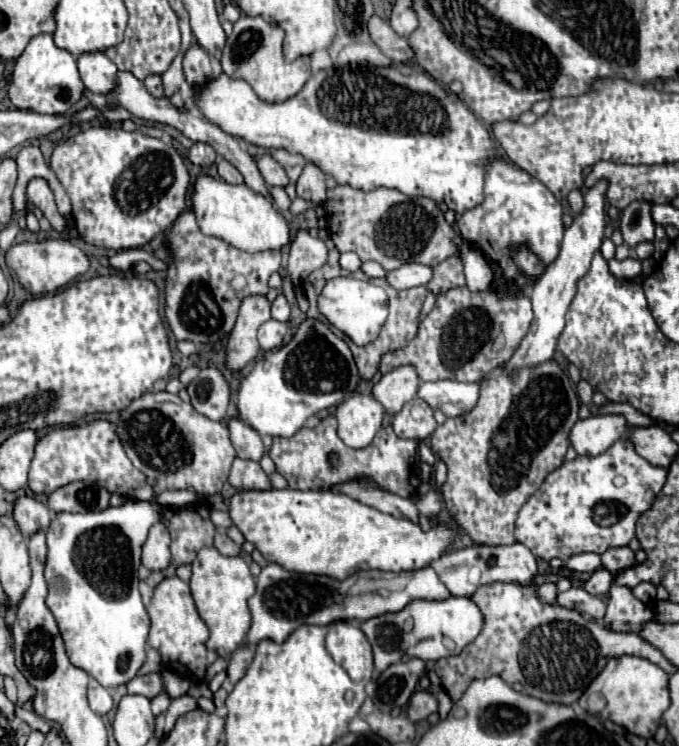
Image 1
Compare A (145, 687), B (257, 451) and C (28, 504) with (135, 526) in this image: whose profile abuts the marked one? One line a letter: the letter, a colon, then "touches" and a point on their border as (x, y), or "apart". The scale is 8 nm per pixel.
A: touches (130, 680)
B: apart
C: touches (49, 523)

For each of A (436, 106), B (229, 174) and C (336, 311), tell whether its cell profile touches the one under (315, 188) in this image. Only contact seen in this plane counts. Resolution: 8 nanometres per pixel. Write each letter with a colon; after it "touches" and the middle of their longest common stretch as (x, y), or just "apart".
A: touches (318, 167)
B: apart
C: apart

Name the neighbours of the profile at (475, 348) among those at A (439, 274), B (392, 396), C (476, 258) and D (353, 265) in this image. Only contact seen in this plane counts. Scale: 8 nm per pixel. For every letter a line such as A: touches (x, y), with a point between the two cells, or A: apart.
A: touches (450, 288)
B: touches (403, 365)
C: touches (477, 290)
D: apart

